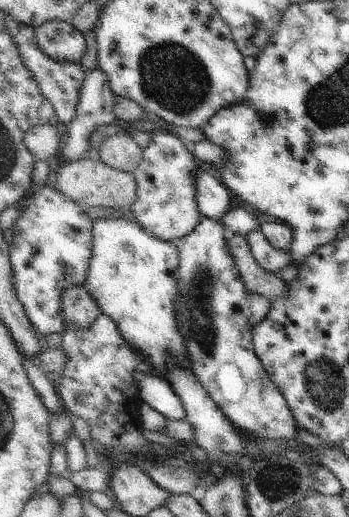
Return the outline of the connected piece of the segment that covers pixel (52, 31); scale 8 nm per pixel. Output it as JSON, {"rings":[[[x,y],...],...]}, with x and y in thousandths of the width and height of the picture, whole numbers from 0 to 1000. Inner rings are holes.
{"rings":[[[140,41],[109,54],[106,74],[129,104],[169,120],[218,120],[238,128],[238,108],[249,101],[249,74],[201,43]]]}

